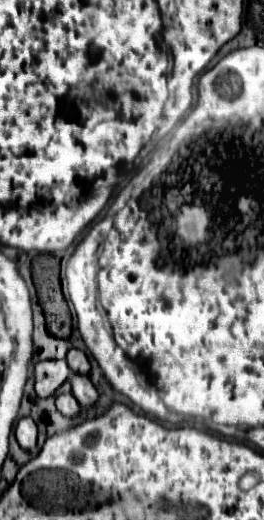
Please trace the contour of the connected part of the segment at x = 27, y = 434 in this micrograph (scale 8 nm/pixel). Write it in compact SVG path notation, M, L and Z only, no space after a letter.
M24 417L18 421L18 427L16 427L16 439L20 443L20 447L24 451L32 451L36 447L36 441L38 441L38 429L36 429L36 423L30 419L30 417Z

